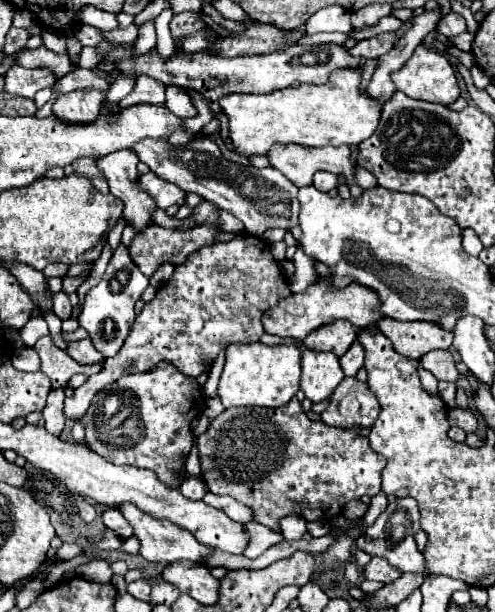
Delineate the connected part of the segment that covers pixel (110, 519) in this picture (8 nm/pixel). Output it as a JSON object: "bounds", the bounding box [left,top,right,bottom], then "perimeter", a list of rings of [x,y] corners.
{"bounds":[103,509,133,539],"perimeter":[[[107,509],[103,513],[103,523],[105,527],[113,529],[121,539],[129,539],[133,535],[133,527],[129,527],[127,519],[121,515],[119,509]]]}

